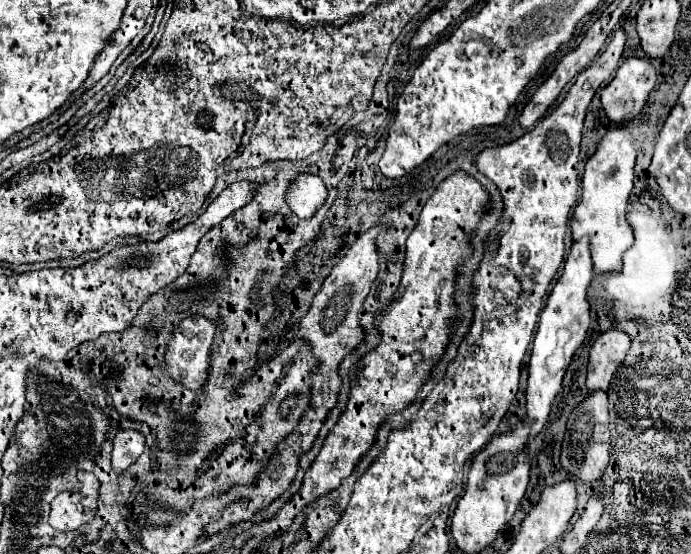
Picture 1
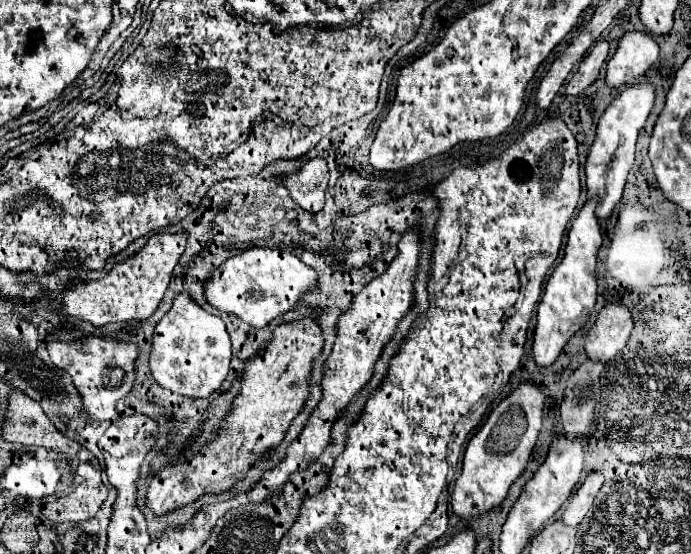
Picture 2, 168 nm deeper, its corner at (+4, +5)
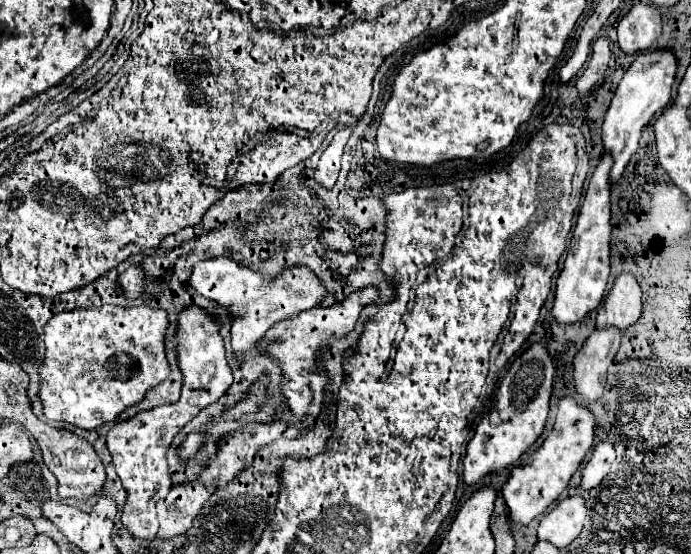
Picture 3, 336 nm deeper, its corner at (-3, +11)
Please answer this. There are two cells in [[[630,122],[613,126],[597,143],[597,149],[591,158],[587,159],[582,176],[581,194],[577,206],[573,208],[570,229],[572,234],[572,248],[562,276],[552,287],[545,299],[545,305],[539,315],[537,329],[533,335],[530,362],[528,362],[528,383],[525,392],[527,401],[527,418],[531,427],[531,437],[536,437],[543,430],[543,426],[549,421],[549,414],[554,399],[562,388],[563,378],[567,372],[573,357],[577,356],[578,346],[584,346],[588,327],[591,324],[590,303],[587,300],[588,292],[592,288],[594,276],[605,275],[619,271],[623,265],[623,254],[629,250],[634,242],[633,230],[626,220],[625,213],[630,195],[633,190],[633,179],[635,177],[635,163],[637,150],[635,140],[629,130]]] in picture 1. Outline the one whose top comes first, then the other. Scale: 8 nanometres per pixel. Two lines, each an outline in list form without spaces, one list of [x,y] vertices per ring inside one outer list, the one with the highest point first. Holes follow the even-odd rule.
[[[630,122],[613,126],[597,143],[596,152],[585,163],[579,202],[571,215],[571,237],[573,241],[589,239],[595,276],[619,271],[623,254],[634,242],[632,227],[625,217],[637,160],[635,140],[629,127]]]
[[[589,239],[572,241],[570,254],[567,254],[562,276],[552,287],[545,299],[539,315],[537,329],[533,335],[530,362],[528,362],[528,383],[525,392],[527,418],[531,427],[531,437],[536,437],[549,421],[554,399],[562,388],[563,378],[573,357],[577,356],[578,346],[584,346],[588,327],[591,324],[588,292],[594,280],[593,260]]]

